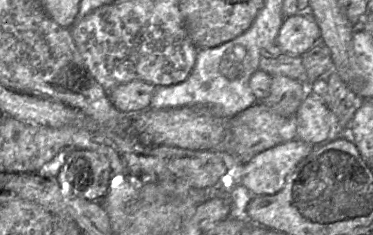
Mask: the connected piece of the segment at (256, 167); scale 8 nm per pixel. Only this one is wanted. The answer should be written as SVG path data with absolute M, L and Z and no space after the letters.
M296 138L255 155L244 164L241 185L255 196L276 194L283 188L289 173L313 148Z

